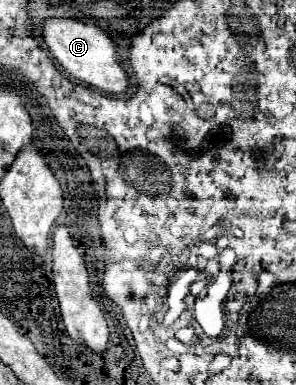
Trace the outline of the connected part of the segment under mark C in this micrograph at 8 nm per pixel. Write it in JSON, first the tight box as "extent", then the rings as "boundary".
{"extent":[44,18,130,94],"boundary":[[[50,18],[44,20],[44,42],[50,54],[60,62],[64,72],[68,72],[70,76],[108,94],[124,94],[130,88],[130,78],[122,66],[122,58],[116,50],[116,42],[110,36],[110,32],[102,30],[100,26],[78,22],[78,20]]]}

